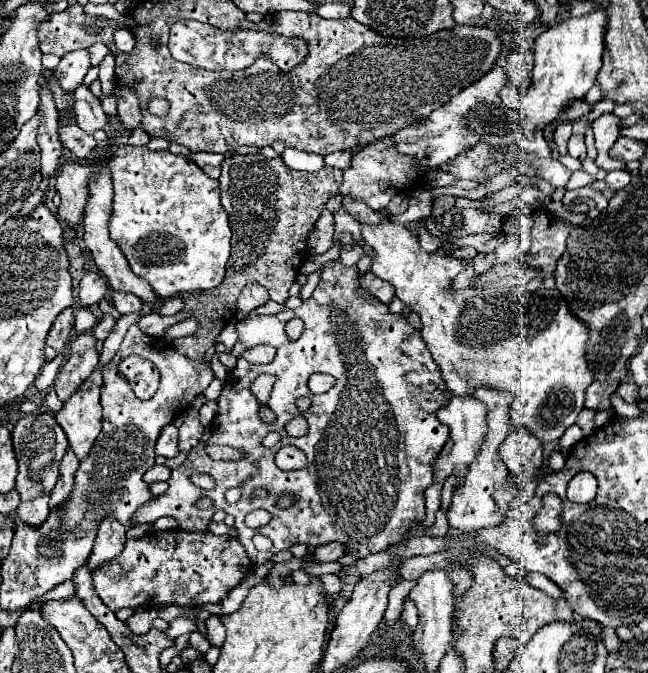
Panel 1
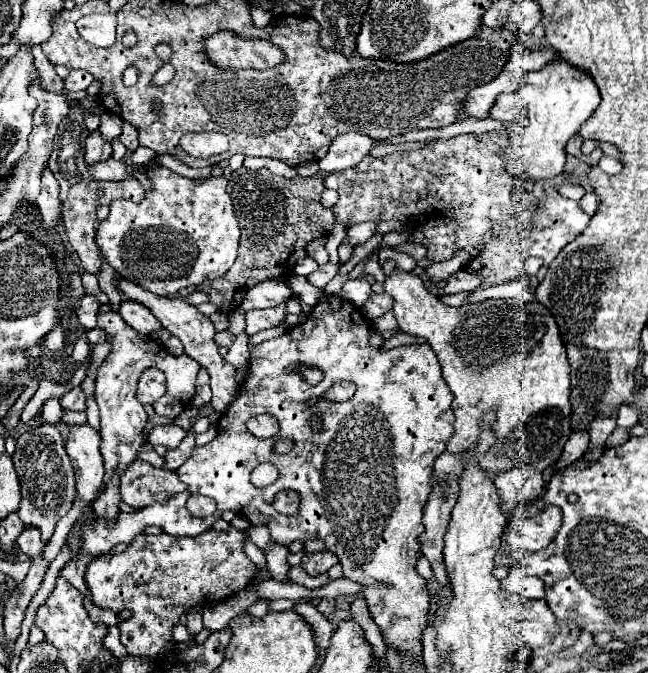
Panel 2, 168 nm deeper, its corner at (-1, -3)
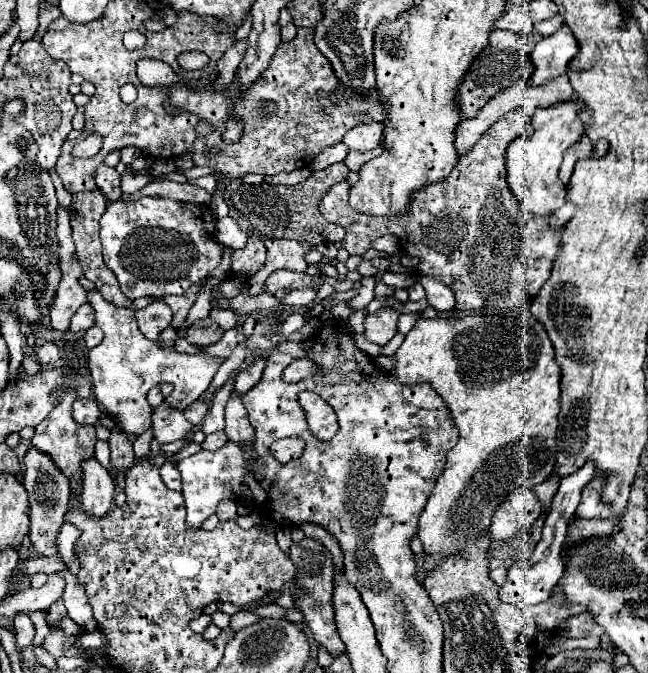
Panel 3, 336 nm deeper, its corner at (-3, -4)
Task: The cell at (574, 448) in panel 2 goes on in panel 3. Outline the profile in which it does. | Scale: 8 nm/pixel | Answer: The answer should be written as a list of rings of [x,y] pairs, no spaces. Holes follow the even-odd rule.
[[[553,473],[545,483],[539,483],[539,485],[535,485],[535,487],[533,487],[533,489],[535,489],[535,493],[537,493],[537,497],[541,497],[541,505],[543,505],[543,509],[549,509],[551,499],[553,499],[553,495],[557,493],[559,481],[561,481],[561,475]]]

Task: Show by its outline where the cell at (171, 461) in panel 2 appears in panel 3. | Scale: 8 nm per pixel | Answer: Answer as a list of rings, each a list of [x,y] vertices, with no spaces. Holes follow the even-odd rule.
[[[165,459],[165,463],[161,465],[161,477],[169,489],[181,491],[181,477],[179,477],[179,469],[177,469],[177,461]]]

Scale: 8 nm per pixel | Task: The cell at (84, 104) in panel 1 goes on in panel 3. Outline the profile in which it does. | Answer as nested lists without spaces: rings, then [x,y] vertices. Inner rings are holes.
[[[101,163],[95,171],[95,181],[97,181],[97,187],[105,193],[105,197],[109,201],[117,201],[119,195],[121,195],[121,187],[119,187],[119,173],[109,167],[107,163]]]

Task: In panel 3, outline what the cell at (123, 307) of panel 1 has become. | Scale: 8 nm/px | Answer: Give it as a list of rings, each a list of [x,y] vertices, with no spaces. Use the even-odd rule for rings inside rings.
[[[153,301],[149,303],[147,307],[135,311],[135,317],[137,317],[137,323],[139,323],[139,331],[147,337],[147,339],[153,339],[157,341],[159,333],[171,325],[171,319],[173,319],[173,313],[171,309],[167,307],[167,303],[163,301]]]

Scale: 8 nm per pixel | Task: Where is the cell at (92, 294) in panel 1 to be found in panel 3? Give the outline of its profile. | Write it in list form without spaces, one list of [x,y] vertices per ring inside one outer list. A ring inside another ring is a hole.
[[[85,303],[79,307],[79,311],[71,317],[71,325],[69,331],[79,333],[79,331],[87,331],[89,327],[95,325],[95,311],[91,307],[91,303]]]

